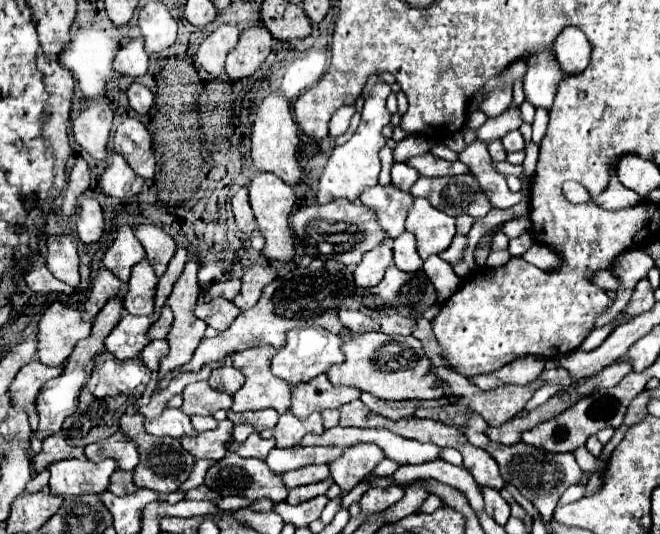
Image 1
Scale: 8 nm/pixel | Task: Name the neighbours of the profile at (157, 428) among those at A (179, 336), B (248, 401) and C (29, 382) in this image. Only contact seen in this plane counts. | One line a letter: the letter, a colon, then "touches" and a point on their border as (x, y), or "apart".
A: apart
B: apart
C: apart

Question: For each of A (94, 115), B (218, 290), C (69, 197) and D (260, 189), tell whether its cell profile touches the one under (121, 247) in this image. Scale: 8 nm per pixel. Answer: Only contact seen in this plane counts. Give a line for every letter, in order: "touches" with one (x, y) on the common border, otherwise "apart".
A: apart
B: apart
C: apart
D: apart

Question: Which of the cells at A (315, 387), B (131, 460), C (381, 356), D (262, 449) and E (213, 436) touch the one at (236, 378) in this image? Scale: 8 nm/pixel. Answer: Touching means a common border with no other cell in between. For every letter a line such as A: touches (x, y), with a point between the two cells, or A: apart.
A: apart
B: apart
C: apart
D: apart
E: apart

